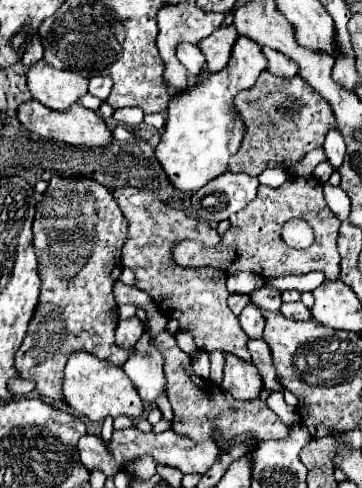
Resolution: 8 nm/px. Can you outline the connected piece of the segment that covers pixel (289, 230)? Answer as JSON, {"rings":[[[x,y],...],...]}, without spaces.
{"rings":[[[293,219],[283,225],[283,241],[297,249],[309,247],[313,243],[313,231],[309,229],[309,225],[305,225],[305,221]]]}

